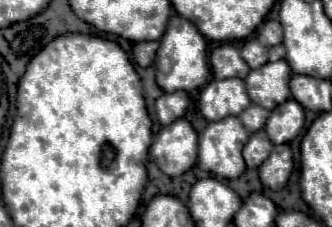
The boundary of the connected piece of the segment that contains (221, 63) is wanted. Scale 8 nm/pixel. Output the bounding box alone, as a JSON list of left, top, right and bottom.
[210,44,250,78]

